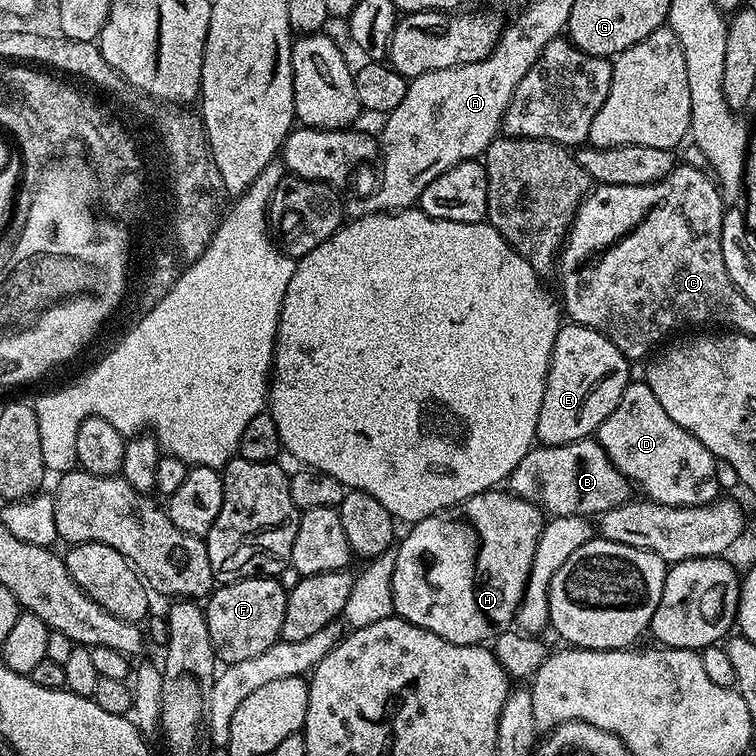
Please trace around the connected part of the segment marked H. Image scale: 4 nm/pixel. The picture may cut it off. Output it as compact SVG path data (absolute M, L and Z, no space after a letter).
M489 490L471 496L447 512L411 525L404 541L402 536L394 548L396 561L392 589L395 615L455 644L484 644L499 632L509 631L528 585L530 566L534 562L534 550L542 527L540 516L541 509L511 492Z

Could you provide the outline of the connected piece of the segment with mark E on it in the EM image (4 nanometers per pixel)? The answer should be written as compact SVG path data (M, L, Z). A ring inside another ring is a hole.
M561 323L558 334L554 338L546 390L542 394L542 410L538 410L537 441L541 445L562 446L575 440L589 439L595 433L597 426L610 414L610 410L618 406L630 382L628 368L630 368L630 361L624 357L622 350L618 350L618 346L614 346L614 342L610 342L610 338L606 338L598 330L581 324Z

